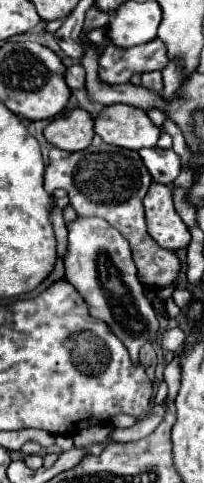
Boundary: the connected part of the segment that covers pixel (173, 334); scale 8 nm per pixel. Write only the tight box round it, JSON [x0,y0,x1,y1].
[160,327,186,353]

